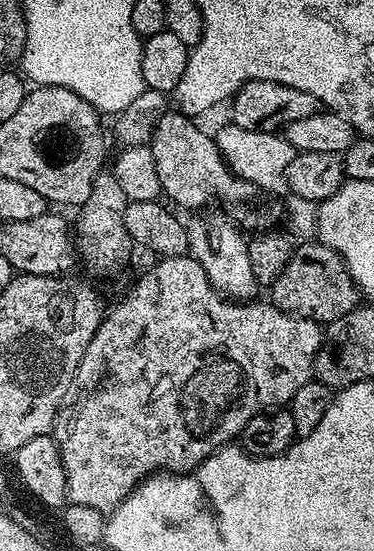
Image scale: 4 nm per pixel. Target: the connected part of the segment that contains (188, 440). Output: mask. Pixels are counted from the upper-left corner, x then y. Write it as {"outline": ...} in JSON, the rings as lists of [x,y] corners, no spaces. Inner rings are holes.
{"outline":[[[187,253],[184,255],[167,255],[159,258],[155,267],[150,267],[142,276],[138,279],[138,284],[115,305],[114,308],[105,312],[101,325],[96,329],[96,333],[92,337],[92,341],[88,341],[88,349],[84,349],[84,357],[80,357],[80,365],[76,369],[74,374],[74,380],[70,386],[70,394],[66,396],[65,403],[58,408],[58,415],[54,419],[54,430],[52,432],[52,438],[58,443],[60,449],[60,457],[62,458],[62,464],[64,465],[64,473],[66,474],[66,494],[70,503],[76,505],[88,505],[88,509],[100,509],[104,513],[109,513],[114,508],[119,507],[130,494],[134,492],[134,488],[142,482],[143,479],[155,474],[155,473],[185,473],[194,470],[202,464],[203,461],[213,451],[219,451],[220,448],[233,444],[235,440],[239,438],[244,429],[244,425],[248,425],[248,421],[252,421],[254,415],[259,414],[263,409],[278,409],[283,405],[289,404],[291,397],[296,393],[296,389],[300,389],[300,385],[311,382],[314,374],[314,360],[318,358],[318,352],[323,350],[324,343],[322,343],[322,335],[324,339],[324,331],[319,324],[314,323],[311,319],[298,319],[295,315],[289,315],[284,313],[279,307],[274,306],[269,301],[235,301],[233,299],[227,299],[226,296],[221,295],[218,290],[208,281],[208,277],[204,273],[204,269],[201,265],[194,260],[193,255]]]}

